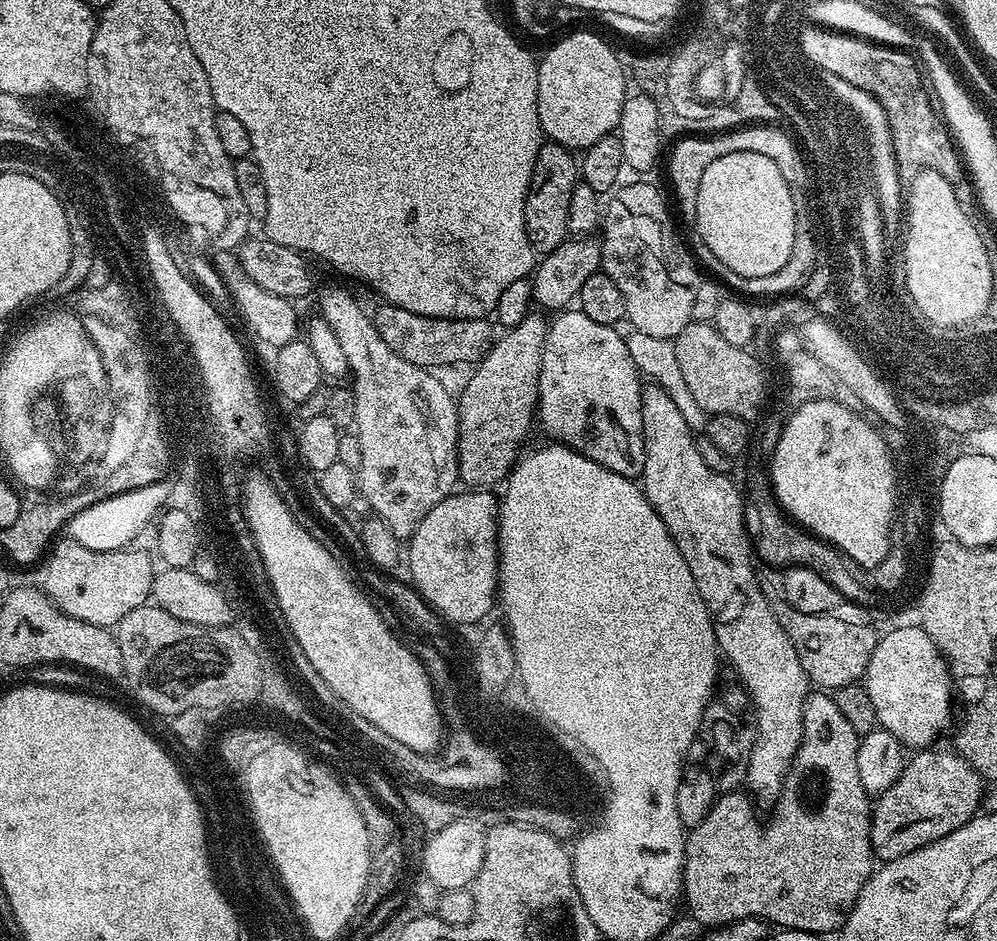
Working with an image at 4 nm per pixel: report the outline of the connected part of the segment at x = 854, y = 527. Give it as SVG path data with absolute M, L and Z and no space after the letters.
M810 400L793 407L791 411L793 411L792 417L789 418L785 426L783 424L779 429L780 441L770 455L770 461L772 461L772 480L770 476L770 484L774 489L775 499L778 501L780 508L797 525L803 526L813 536L839 550L853 565L861 564L866 570L875 569L887 556L889 535L892 531L892 516L888 513L888 504L892 504L892 485L890 484L892 476L888 476L888 456L884 456L884 448L880 448L883 438L880 437L880 433L876 431L875 427L865 420L865 417L861 413L853 412L851 408L841 404L837 400Z

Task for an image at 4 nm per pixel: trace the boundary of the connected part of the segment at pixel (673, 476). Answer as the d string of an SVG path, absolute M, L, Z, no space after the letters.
M653 382L645 383L642 388L642 434L644 496L650 506L654 506L658 518L662 518L662 522L668 527L670 538L674 538L682 558L686 558L686 566L690 566L690 574L694 574L698 594L702 594L702 602L706 602L708 607L716 635L716 647L720 649L723 659L732 663L733 670L740 675L737 676L739 683L744 685L745 692L752 699L752 707L756 713L756 741L752 743L752 753L746 769L747 791L753 797L761 796L762 799L771 801L780 795L784 779L788 777L788 769L792 766L792 759L804 737L802 710L804 701L810 695L808 675L802 670L802 662L798 662L798 650L794 650L794 642L790 642L786 630L782 630L774 614L769 593L760 589L761 577L756 576L757 561L754 559L752 537L748 535L748 528L744 525L746 500L741 489L740 492L736 489L731 475L710 470L710 466L702 462L696 436L686 424L685 418L682 418L681 411L666 390Z

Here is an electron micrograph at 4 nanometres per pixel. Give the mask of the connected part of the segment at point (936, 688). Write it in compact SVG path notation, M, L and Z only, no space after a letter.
M902 629L886 633L876 642L876 649L864 672L862 681L864 689L870 694L870 702L874 702L874 714L879 727L884 728L908 750L924 750L936 740L936 735L952 720L952 700L954 704L954 688L950 683L948 662L940 655L939 646L923 632L922 629Z

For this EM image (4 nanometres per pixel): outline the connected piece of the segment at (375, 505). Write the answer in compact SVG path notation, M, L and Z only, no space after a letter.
M340 286L324 287L318 298L318 312L337 335L345 351L349 375L354 378L354 430L360 440L361 462L357 467L358 492L375 519L386 522L401 542L407 541L438 502L453 495L458 484L457 401L433 371L394 354L383 342L375 321L364 312L353 294Z

